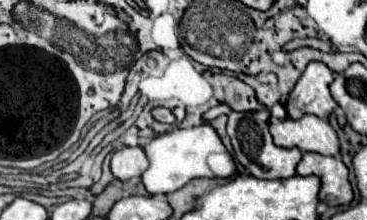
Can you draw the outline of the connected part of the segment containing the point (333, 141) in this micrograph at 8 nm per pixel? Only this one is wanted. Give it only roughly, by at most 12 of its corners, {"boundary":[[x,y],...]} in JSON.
{"boundary":[[306,114],[270,124],[276,146],[340,156],[328,120]]}

